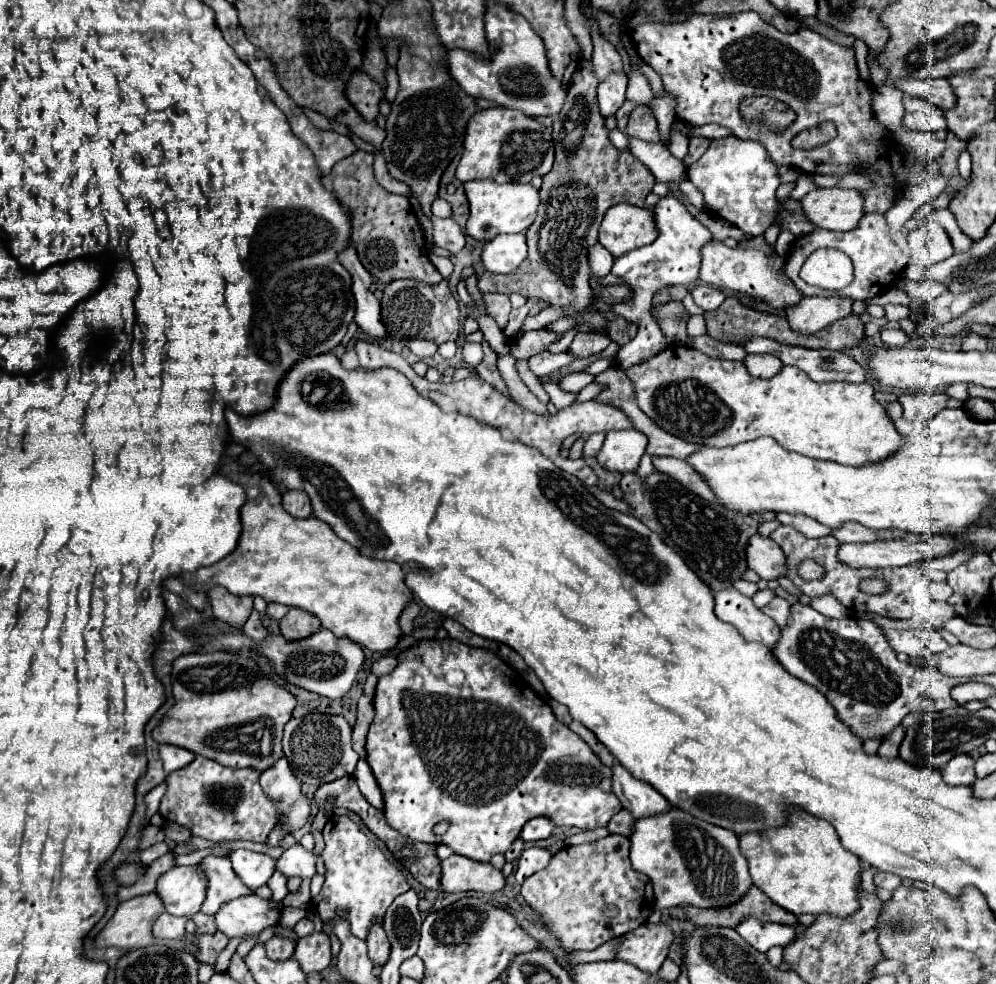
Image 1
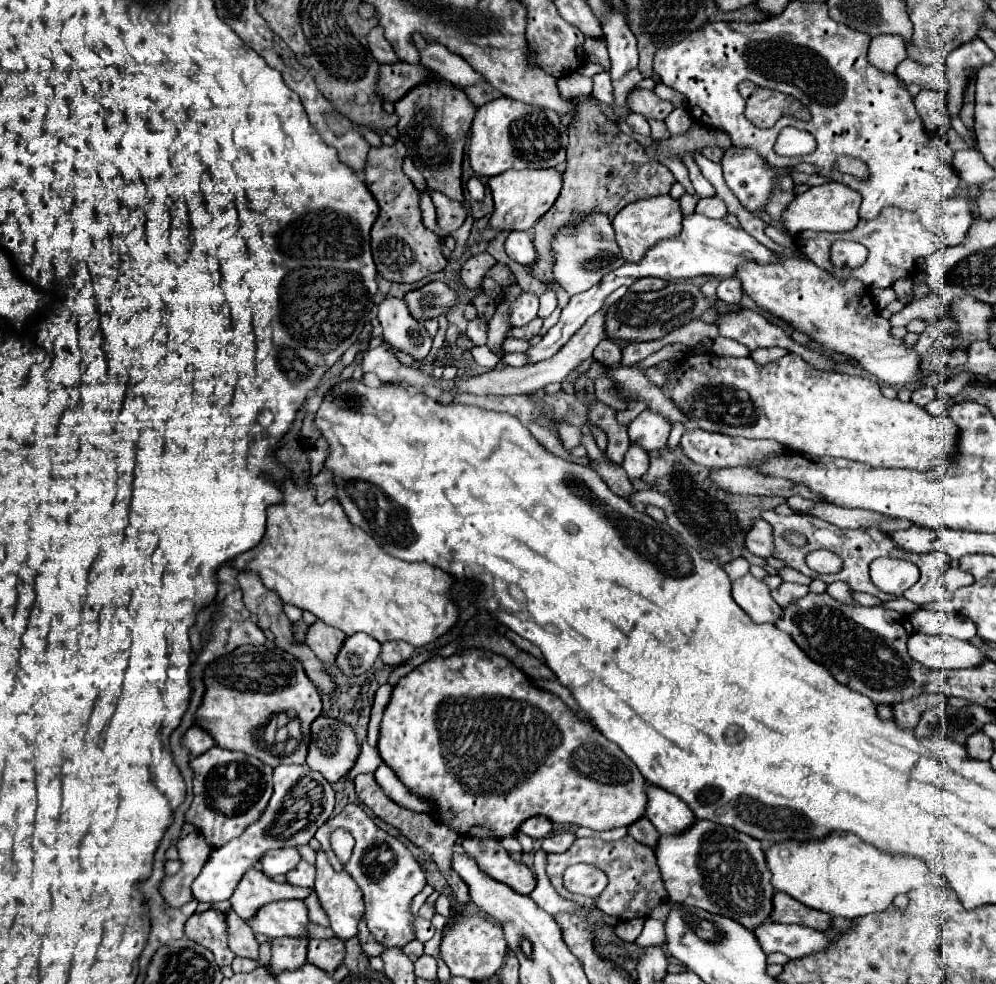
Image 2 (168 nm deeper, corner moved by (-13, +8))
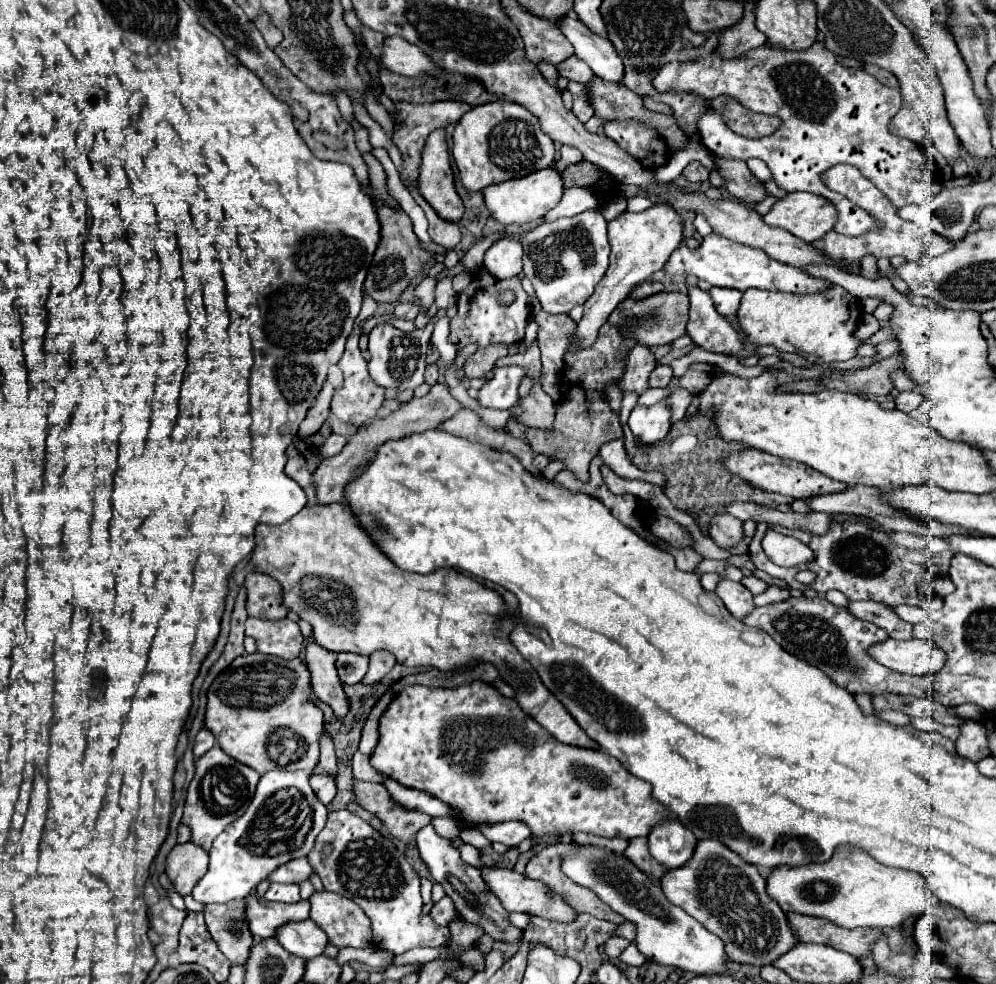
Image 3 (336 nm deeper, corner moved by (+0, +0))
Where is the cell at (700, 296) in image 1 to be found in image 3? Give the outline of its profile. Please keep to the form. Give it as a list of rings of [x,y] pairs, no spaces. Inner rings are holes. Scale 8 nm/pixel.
[[[710,288],[710,296],[712,296],[716,310],[728,318],[728,316],[736,314],[736,310],[740,306],[742,292],[734,290],[734,288]]]

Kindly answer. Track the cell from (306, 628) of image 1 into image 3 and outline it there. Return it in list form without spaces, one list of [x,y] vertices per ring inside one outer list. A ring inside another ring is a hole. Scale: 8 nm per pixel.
[[[314,640],[306,642],[306,652],[304,652],[304,662],[310,672],[310,682],[314,694],[326,702],[338,718],[342,718],[348,712],[348,700],[342,690],[342,682],[336,674],[336,654],[328,652]]]

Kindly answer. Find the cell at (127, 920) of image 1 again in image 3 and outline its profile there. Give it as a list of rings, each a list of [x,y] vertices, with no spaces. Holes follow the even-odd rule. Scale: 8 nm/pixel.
[[[192,842],[176,844],[166,858],[166,874],[180,896],[192,892],[208,870],[208,854]]]

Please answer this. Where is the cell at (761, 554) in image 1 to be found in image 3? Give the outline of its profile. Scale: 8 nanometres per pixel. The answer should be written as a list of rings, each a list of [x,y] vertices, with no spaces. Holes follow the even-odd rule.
[[[730,514],[724,516],[716,516],[716,520],[712,520],[712,532],[710,532],[712,540],[722,546],[722,548],[734,548],[744,540],[744,528],[742,528],[742,520],[736,520]]]

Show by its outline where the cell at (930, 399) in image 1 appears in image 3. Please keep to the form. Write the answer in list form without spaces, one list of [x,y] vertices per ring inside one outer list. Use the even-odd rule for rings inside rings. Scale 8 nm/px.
[[[900,392],[896,396],[896,408],[902,412],[912,412],[914,408],[918,408],[922,402],[922,394],[918,392]]]

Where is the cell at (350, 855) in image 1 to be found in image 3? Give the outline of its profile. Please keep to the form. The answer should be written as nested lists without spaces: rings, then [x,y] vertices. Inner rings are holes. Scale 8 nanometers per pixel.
[[[348,810],[330,812],[324,830],[316,836],[314,848],[308,854],[308,862],[312,864],[312,868],[316,868],[316,874],[322,878],[322,884],[324,884],[326,890],[354,900],[364,910],[364,914],[372,922],[374,946],[390,950],[394,954],[402,954],[402,952],[406,952],[410,948],[416,948],[416,946],[436,946],[438,948],[438,946],[446,946],[448,944],[448,930],[438,926],[438,924],[434,924],[430,916],[422,916],[420,914],[420,910],[422,910],[420,878],[412,870],[412,866],[406,862],[404,854],[390,840],[380,836],[368,822],[358,818],[356,814],[352,814]],[[326,842],[330,842],[334,846],[334,850],[332,850],[332,854],[326,860],[322,860],[320,848]]]

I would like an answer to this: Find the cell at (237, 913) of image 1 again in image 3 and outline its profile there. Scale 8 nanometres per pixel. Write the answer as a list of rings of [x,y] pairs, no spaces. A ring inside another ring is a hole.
[[[312,920],[282,924],[276,928],[276,934],[272,938],[280,942],[290,954],[296,954],[304,960],[320,956],[324,952],[324,946],[328,944],[326,934]]]

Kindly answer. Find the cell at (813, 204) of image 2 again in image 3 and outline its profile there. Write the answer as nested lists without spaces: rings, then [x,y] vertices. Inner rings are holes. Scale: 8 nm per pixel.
[[[790,192],[770,208],[764,222],[772,228],[784,228],[804,242],[814,242],[834,228],[836,208],[822,196]]]

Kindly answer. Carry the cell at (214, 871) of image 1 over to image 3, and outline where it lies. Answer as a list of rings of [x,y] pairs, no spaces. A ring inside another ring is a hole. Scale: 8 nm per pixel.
[[[248,894],[244,902],[246,902],[246,918],[248,918],[250,932],[260,938],[270,938],[274,930],[284,922],[306,920],[310,910],[308,900],[284,904],[284,902],[268,902],[260,896]]]

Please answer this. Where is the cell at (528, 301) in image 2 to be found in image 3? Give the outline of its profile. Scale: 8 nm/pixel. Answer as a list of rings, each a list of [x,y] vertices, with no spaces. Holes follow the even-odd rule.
[[[484,272],[474,280],[470,288],[458,294],[458,314],[456,318],[450,320],[450,342],[456,346],[466,346],[470,342],[476,342],[480,346],[488,346],[494,342],[504,342],[504,344],[514,344],[524,340],[524,328],[526,320],[530,316],[528,312],[528,294],[522,290],[518,278],[508,278],[508,280],[496,280],[490,272]],[[512,290],[514,292],[514,302],[504,306],[500,304],[500,296]]]

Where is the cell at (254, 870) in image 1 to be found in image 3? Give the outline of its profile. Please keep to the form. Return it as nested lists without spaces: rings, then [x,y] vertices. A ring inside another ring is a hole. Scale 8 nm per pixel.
[[[296,858],[296,860],[290,860],[282,866],[278,866],[270,876],[268,876],[268,882],[294,882],[294,884],[300,884],[302,880],[306,880],[310,874],[312,874],[312,866],[308,864],[306,858]]]

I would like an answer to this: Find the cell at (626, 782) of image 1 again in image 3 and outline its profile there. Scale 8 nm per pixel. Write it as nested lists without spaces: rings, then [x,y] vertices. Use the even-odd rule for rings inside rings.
[[[676,818],[662,820],[652,826],[648,834],[650,854],[666,868],[678,868],[692,856],[692,848],[696,846],[696,836],[688,832]]]

